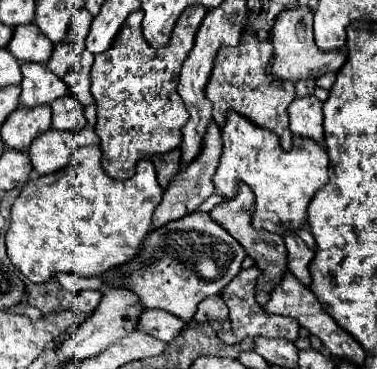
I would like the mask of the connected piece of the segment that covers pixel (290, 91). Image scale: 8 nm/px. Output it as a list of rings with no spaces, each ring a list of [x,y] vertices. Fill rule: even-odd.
[[[242,33],[240,43],[236,47],[222,47],[218,51],[218,59],[214,61],[214,69],[206,87],[206,97],[214,103],[214,121],[222,127],[226,113],[230,109],[248,117],[252,123],[270,129],[280,135],[280,143],[284,149],[292,147],[292,131],[288,129],[288,105],[296,97],[296,87],[290,81],[278,81],[268,75],[268,65],[272,59],[272,43],[266,39],[258,39],[256,35]]]

